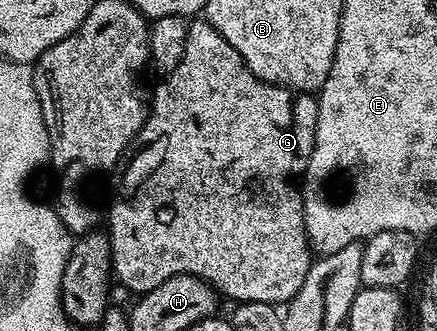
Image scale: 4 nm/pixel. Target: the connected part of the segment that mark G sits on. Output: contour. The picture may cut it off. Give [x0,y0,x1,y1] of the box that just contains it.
[108,21,318,305]

